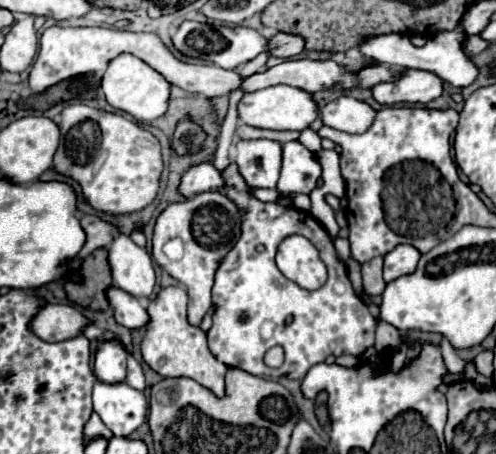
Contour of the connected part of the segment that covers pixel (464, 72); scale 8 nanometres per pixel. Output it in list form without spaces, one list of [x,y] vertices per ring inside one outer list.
[[[459,25],[453,31],[444,31],[444,33],[436,33],[434,37],[428,37],[424,47],[414,47],[408,35],[404,33],[388,33],[382,37],[370,37],[370,41],[362,41],[358,49],[362,55],[378,63],[386,63],[386,65],[400,67],[400,69],[424,69],[424,71],[436,73],[440,79],[452,83],[454,87],[468,87],[478,77],[478,65],[464,55],[462,43],[465,39],[466,32]]]

